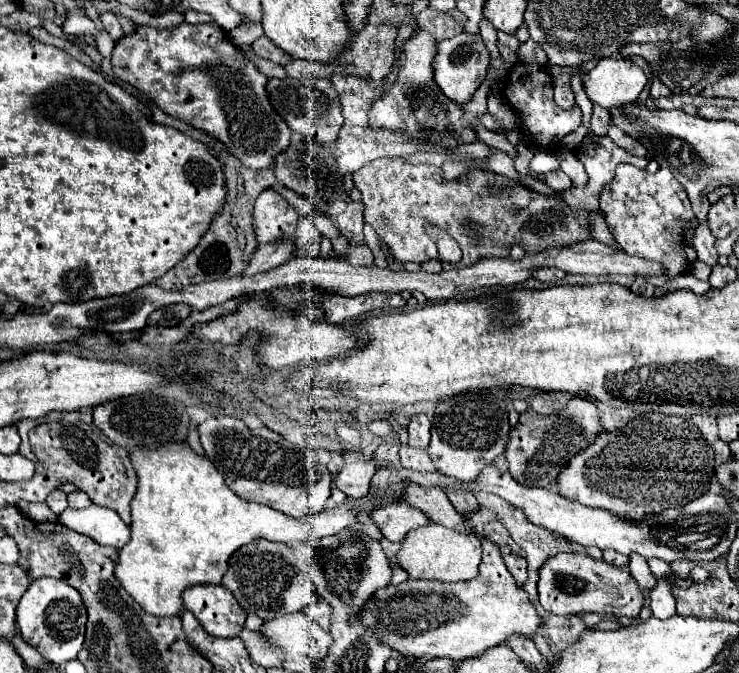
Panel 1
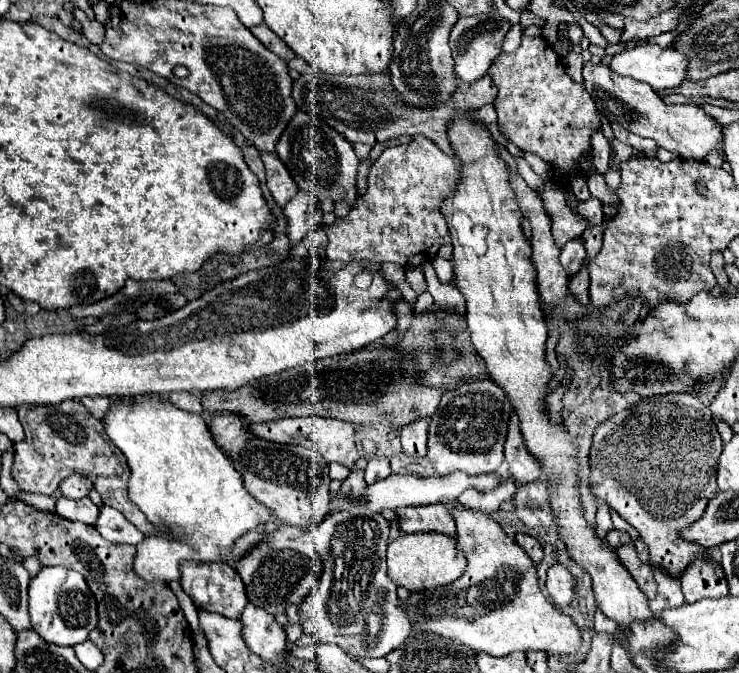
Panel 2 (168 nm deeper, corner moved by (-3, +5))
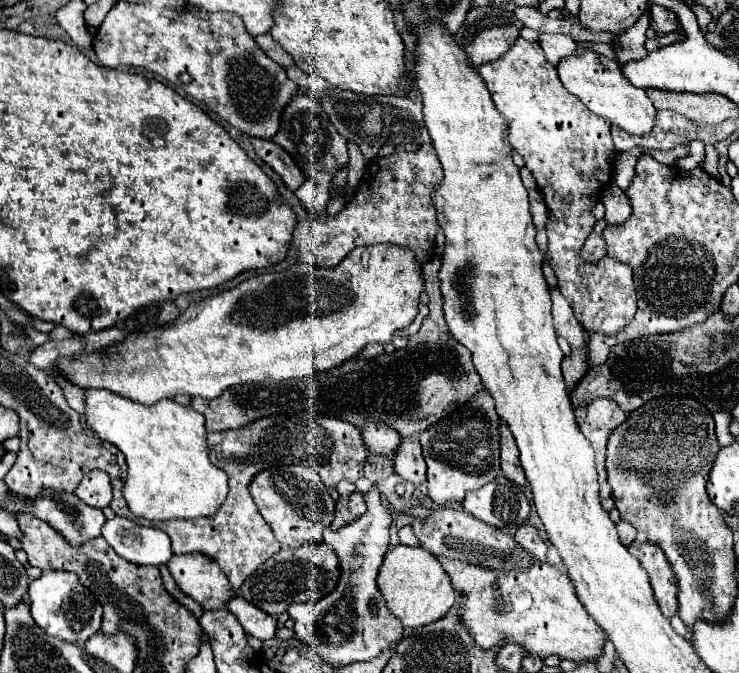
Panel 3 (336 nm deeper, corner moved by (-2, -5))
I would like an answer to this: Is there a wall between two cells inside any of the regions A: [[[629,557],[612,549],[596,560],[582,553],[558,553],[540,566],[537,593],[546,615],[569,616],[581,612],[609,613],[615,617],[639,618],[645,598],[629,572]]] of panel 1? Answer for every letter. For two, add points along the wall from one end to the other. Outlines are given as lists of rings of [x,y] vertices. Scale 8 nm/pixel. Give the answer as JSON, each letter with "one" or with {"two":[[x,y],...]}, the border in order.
{"A":{"two":[[602,559],[609,564],[626,566]]}}

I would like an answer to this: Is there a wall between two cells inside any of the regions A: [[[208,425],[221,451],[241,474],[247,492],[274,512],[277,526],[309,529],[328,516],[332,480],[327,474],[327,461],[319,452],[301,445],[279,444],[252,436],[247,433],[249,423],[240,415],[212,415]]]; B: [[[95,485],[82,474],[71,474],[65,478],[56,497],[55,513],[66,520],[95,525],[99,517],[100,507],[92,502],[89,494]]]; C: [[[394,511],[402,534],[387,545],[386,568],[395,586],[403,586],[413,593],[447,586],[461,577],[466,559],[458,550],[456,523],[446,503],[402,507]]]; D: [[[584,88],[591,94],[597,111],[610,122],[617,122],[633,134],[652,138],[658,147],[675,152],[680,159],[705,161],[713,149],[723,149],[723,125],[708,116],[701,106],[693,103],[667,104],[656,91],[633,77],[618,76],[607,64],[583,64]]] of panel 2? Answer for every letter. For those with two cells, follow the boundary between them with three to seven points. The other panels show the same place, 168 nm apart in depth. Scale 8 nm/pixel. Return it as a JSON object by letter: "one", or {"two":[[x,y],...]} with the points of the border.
{"A":"one","B":{"two":[[58,495],[74,499],[87,497]]},"C":{"two":[[402,533],[436,531],[455,538]]},"D":"one"}

